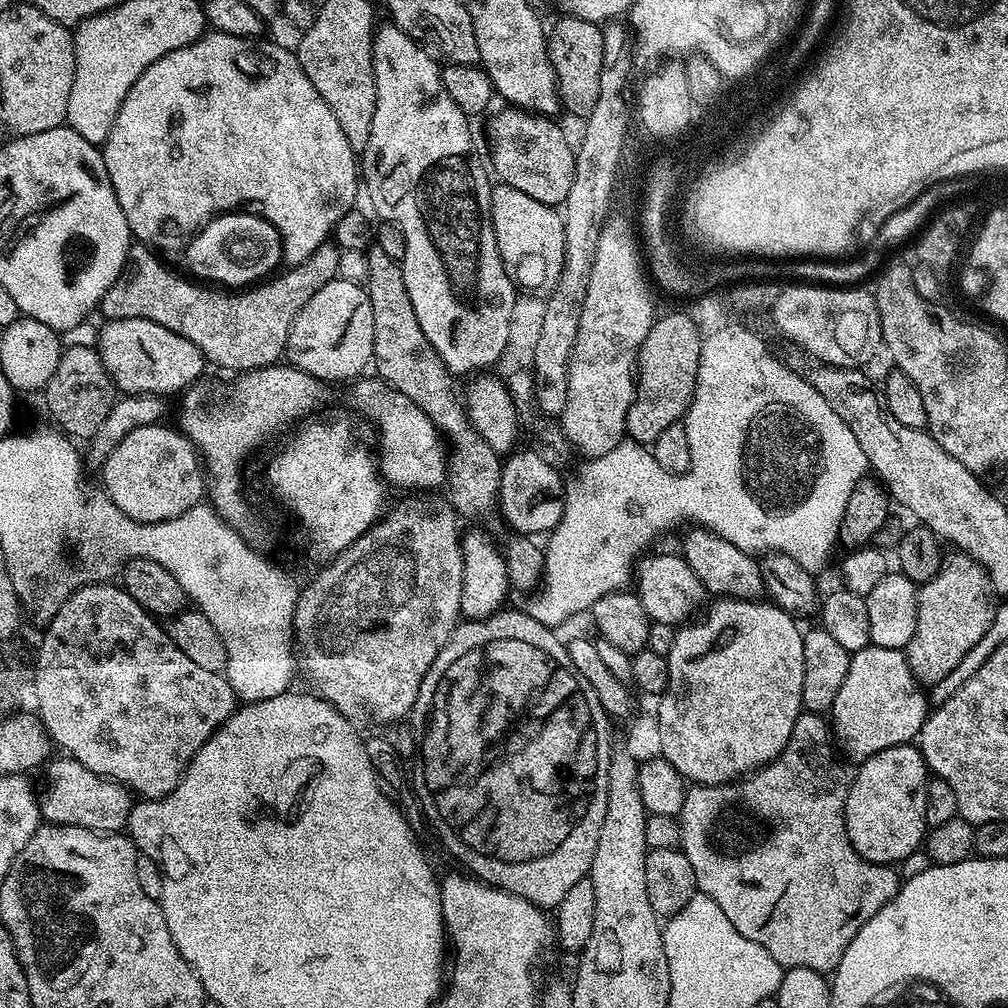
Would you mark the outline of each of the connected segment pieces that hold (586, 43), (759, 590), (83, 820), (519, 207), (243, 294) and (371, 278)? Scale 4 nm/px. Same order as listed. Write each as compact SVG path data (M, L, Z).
M565 15L547 33L548 61L556 75L556 90L563 111L587 118L598 102L598 78L602 74L604 33L601 25Z
M696 528L684 536L684 549L682 555L684 560L698 574L705 593L716 598L731 598L733 600L759 601L765 595L766 587L760 569L760 560L751 552L738 550L734 542L726 542L718 534L714 534L705 528Z
M53 759L47 765L50 784L48 794L42 798L43 819L49 824L77 824L86 830L105 834L123 833L132 813L133 793L119 780L94 774L94 770L82 766L82 762L63 759Z
M497 183L492 189L492 225L498 254L517 289L547 289L556 283L564 265L564 222L553 205L538 202L509 184Z
M136 242L133 243L132 247L128 250L129 261L121 270L119 278L112 283L110 290L106 290L106 294L100 300L99 311L101 313L104 312L103 319L105 321L121 320L122 318L146 318L150 322L158 322L158 326L166 326L166 330L174 330L174 334L182 334L182 338L194 342L194 346L198 346L198 350L204 355L204 359L209 365L217 364L220 368L229 368L229 373L232 374L249 372L251 368L265 368L266 366L277 363L277 361L285 355L288 347L288 339L290 338L290 326L294 322L294 318L298 318L302 306L306 306L306 302L310 302L310 298L314 298L314 294L318 294L318 290L322 290L322 286L326 286L331 280L335 280L341 275L340 256L342 257L341 249L337 248L335 243L329 242L318 246L318 250L314 250L314 254L310 254L310 258L306 258L306 262L285 267L283 269L285 272L282 273L281 276L278 276L279 274L273 275L271 278L265 279L263 282L257 283L247 290L218 290L222 292L215 292L215 290L217 290L215 287L205 286L200 282L191 284L190 281L183 280L178 273L171 272L171 270L159 260L161 257L157 255L153 249Z
M375 246L368 249L366 259L368 259L366 287L370 306L374 310L372 359L374 369L376 368L375 375L402 394L406 394L406 398L410 398L410 402L414 402L418 406L418 410L422 410L422 414L426 414L426 418L430 418L430 422L434 422L437 432L446 441L446 489L448 488L446 499L452 505L457 517L464 519L465 516L466 519L472 520L475 516L484 516L491 508L493 511L498 504L502 467L501 453L494 451L490 442L486 442L486 438L482 438L482 434L478 434L478 430L474 430L468 417L465 401L462 399L461 393L460 396L456 393L456 384L452 381L455 380L453 372L446 366L446 362L442 362L438 350L434 350L434 346L430 346L430 338L426 338L426 334L422 334L418 314L414 314L414 305L410 302L410 294L406 294L406 278L403 267L397 260L389 258L381 248Z

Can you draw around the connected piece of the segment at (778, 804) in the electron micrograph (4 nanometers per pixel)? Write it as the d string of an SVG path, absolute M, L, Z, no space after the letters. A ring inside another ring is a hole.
M801 711L800 717L794 722L790 742L786 742L786 746L777 760L771 760L770 763L756 769L739 782L689 787L678 817L678 844L686 854L686 858L690 858L697 889L714 902L718 902L722 914L726 914L726 918L730 918L734 930L738 930L738 934L742 934L742 938L750 938L750 942L758 942L767 950L770 958L777 960L780 967L785 970L809 968L825 974L835 972L838 962L842 962L842 954L846 954L846 946L850 946L854 934L858 934L858 930L862 930L862 926L866 926L866 922L870 922L870 918L874 918L874 914L878 914L878 910L882 910L882 906L886 906L886 902L890 902L896 897L896 891L900 889L902 883L902 877L895 867L870 862L866 858L862 858L862 854L858 854L858 850L854 850L848 837L844 817L850 776L849 773L844 773L839 759L841 760L841 757L834 747L834 733L829 721L823 715Z

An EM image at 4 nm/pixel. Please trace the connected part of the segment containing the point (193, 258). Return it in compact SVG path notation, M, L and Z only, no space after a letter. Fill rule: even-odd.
M252 212L224 213L189 241L184 255L199 279L228 288L242 288L273 273L283 261L281 235L277 228ZM208 279L208 280L207 280Z

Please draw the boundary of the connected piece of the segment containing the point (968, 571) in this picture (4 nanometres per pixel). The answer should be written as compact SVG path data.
M952 554L941 563L938 574L919 585L916 594L918 618L914 638L910 638L906 655L914 678L921 686L940 684L980 644L980 639L996 620L998 597L986 570L976 560Z

